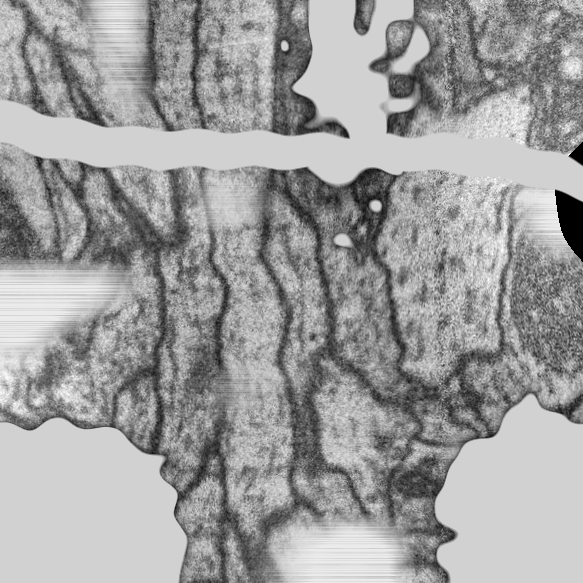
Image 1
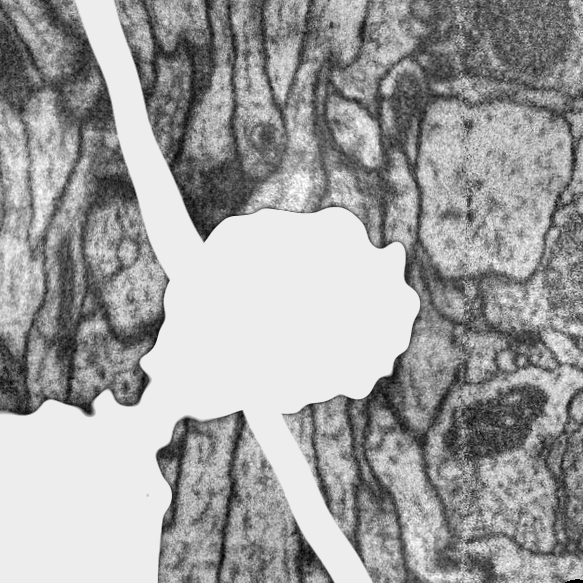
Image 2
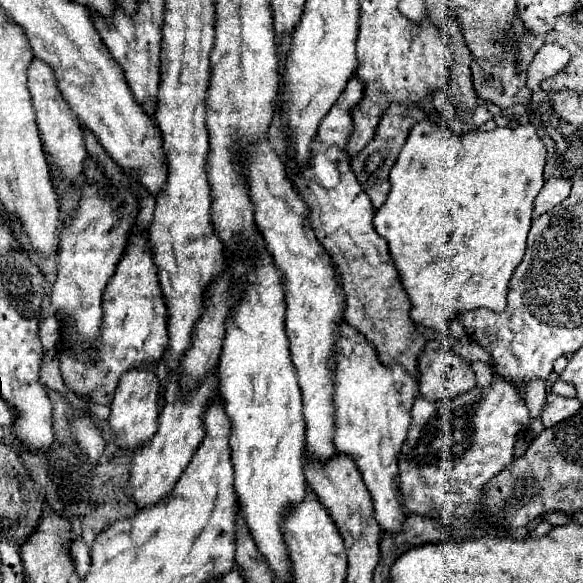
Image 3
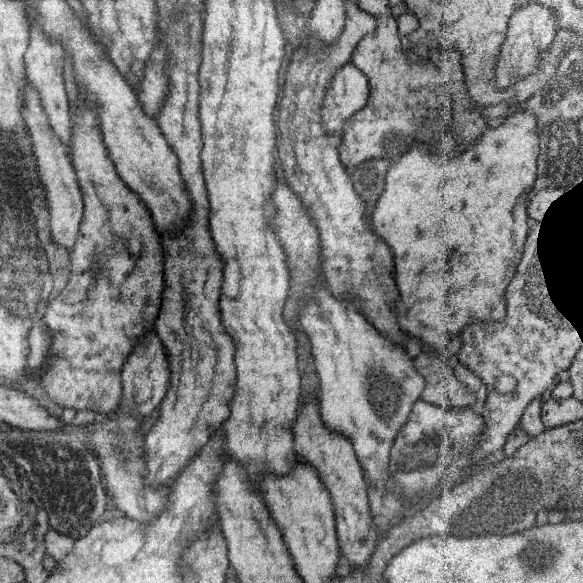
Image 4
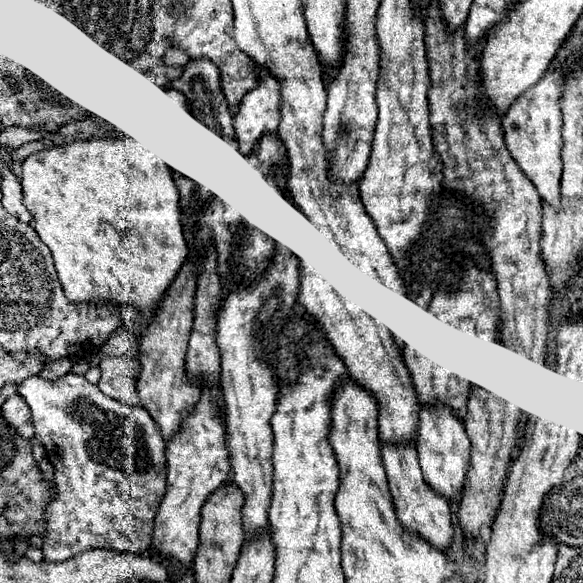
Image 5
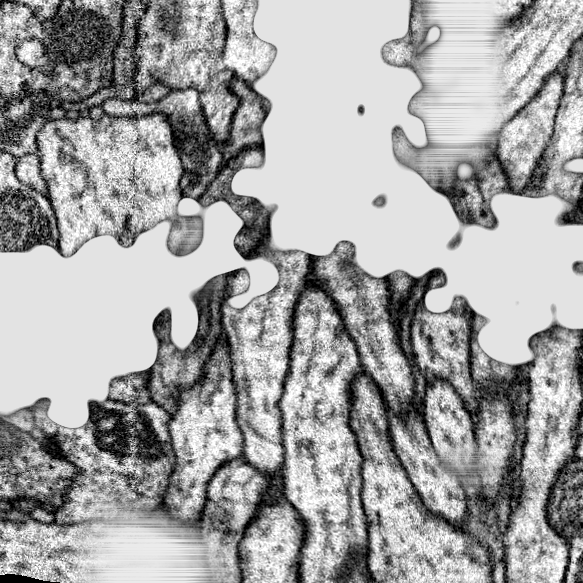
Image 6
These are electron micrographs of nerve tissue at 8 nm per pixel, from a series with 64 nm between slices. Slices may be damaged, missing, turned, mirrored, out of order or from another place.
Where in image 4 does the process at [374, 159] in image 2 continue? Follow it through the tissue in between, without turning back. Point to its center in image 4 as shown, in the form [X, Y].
[347, 93]

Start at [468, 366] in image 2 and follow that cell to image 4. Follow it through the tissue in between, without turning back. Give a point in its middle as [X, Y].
[442, 389]

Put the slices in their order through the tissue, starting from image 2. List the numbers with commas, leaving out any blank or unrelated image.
2, 5, 6, 3, 1, 4

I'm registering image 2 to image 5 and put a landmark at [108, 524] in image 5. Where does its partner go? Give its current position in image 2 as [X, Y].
[485, 514]

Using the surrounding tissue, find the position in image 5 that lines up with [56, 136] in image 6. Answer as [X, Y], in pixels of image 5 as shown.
[41, 167]

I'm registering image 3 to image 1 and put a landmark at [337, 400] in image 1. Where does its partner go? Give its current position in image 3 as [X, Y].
[344, 357]

